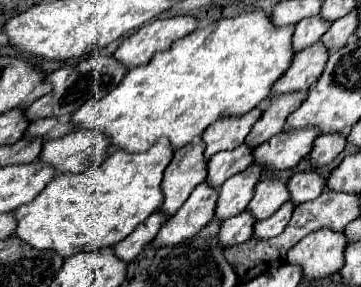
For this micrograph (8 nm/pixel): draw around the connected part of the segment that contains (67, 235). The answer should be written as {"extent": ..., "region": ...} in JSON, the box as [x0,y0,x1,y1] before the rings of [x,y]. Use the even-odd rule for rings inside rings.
{"extent":[16,138,174,258],"region":[[[160,138],[148,152],[130,154],[116,150],[102,166],[90,166],[78,174],[56,174],[56,178],[26,206],[16,210],[16,234],[38,250],[56,250],[62,258],[78,252],[114,246],[136,230],[164,202],[162,174],[172,162],[174,148],[168,138]]]}

